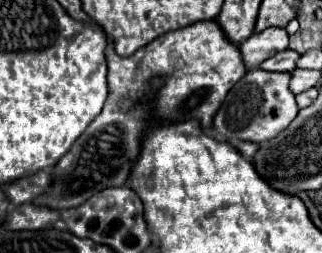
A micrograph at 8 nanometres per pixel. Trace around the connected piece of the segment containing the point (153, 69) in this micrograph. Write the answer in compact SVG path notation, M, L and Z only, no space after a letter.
M199 21L199 23L191 23L187 27L175 29L175 31L167 31L165 35L153 39L151 43L147 43L145 47L141 47L139 51L135 51L129 57L121 57L115 53L115 45L113 39L107 35L107 67L109 67L109 97L105 101L103 111L91 121L91 125L85 129L85 133L73 143L73 147L69 149L69 153L65 153L59 163L53 167L53 187L51 187L51 195L49 191L45 195L41 195L35 203L47 205L51 209L69 209L69 207L77 207L81 203L85 203L85 199L89 199L89 195L95 195L101 189L107 187L119 187L125 183L137 153L139 153L139 141L141 141L141 125L145 125L145 115L149 115L149 111L145 111L145 105L137 105L139 97L143 95L143 91L147 91L147 81L153 75L165 75L165 85L161 87L161 91L157 91L157 97L151 101L151 111L153 115L157 115L163 121L183 121L183 119L201 119L203 127L211 127L213 125L213 115L217 113L217 107L221 107L221 99L225 99L225 95L229 93L229 89L233 87L233 83L237 83L237 79L241 79L241 75L247 73L245 63L241 59L241 51L237 45L233 45L233 41L227 39L227 35L223 33L223 29L219 27L217 21Z

